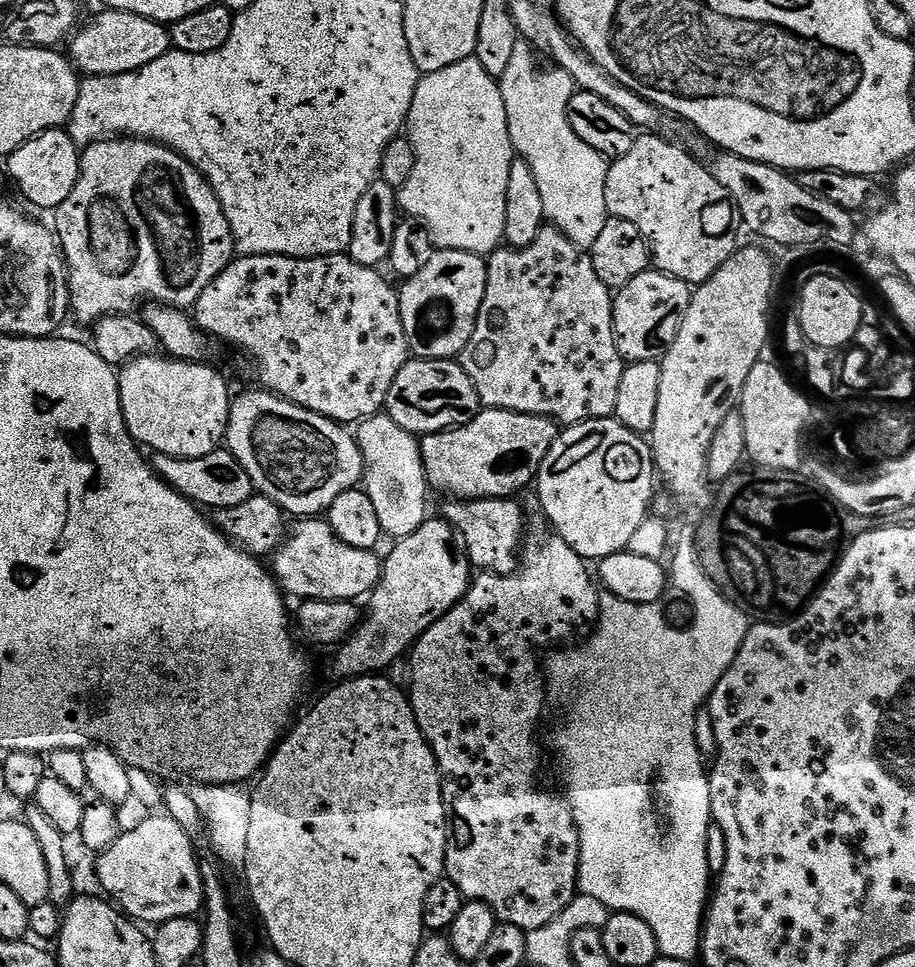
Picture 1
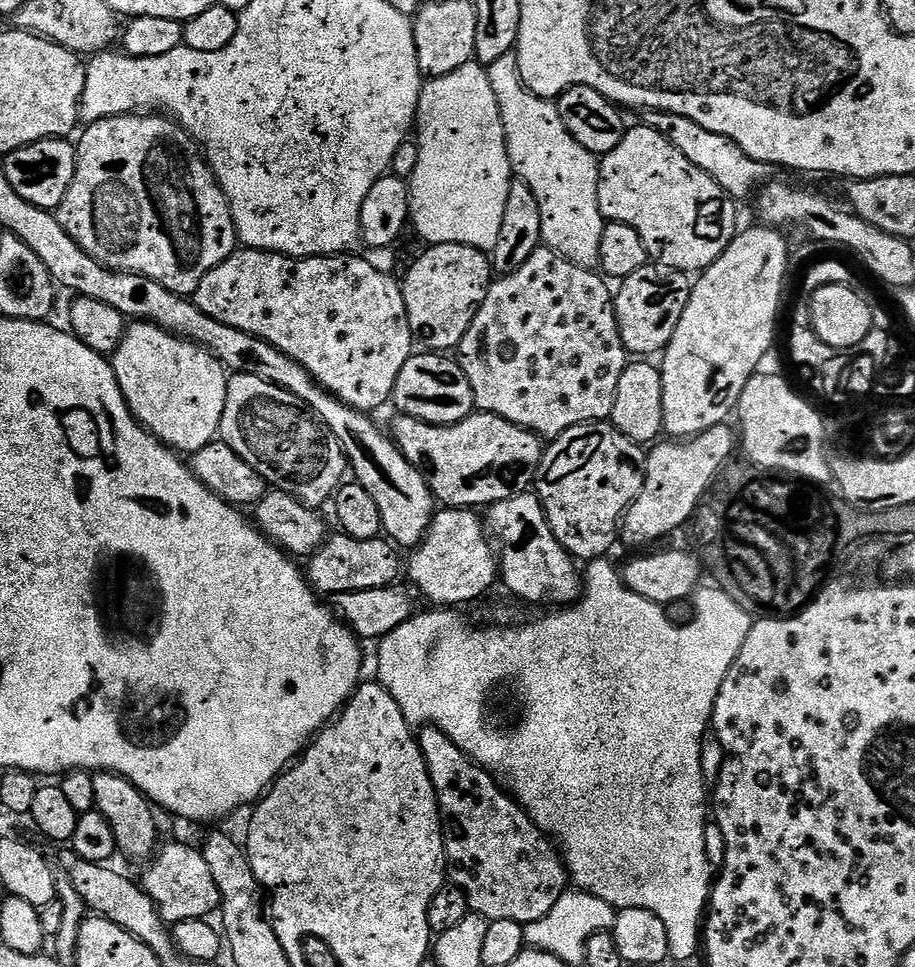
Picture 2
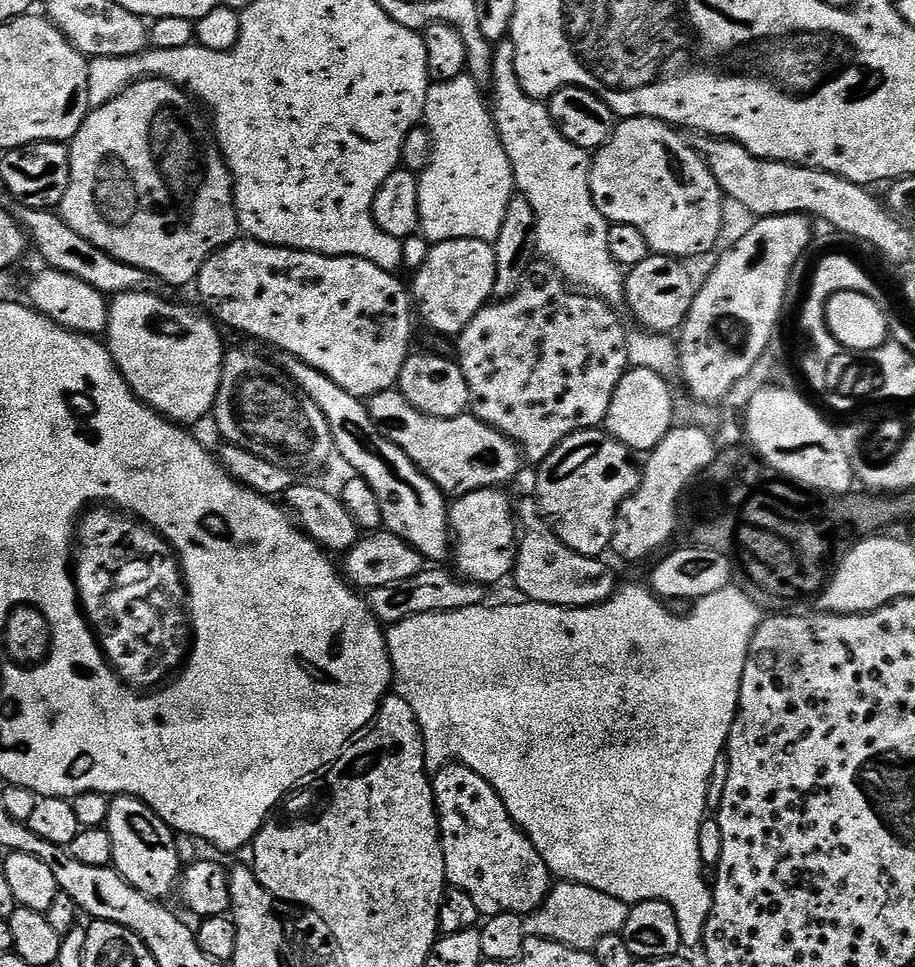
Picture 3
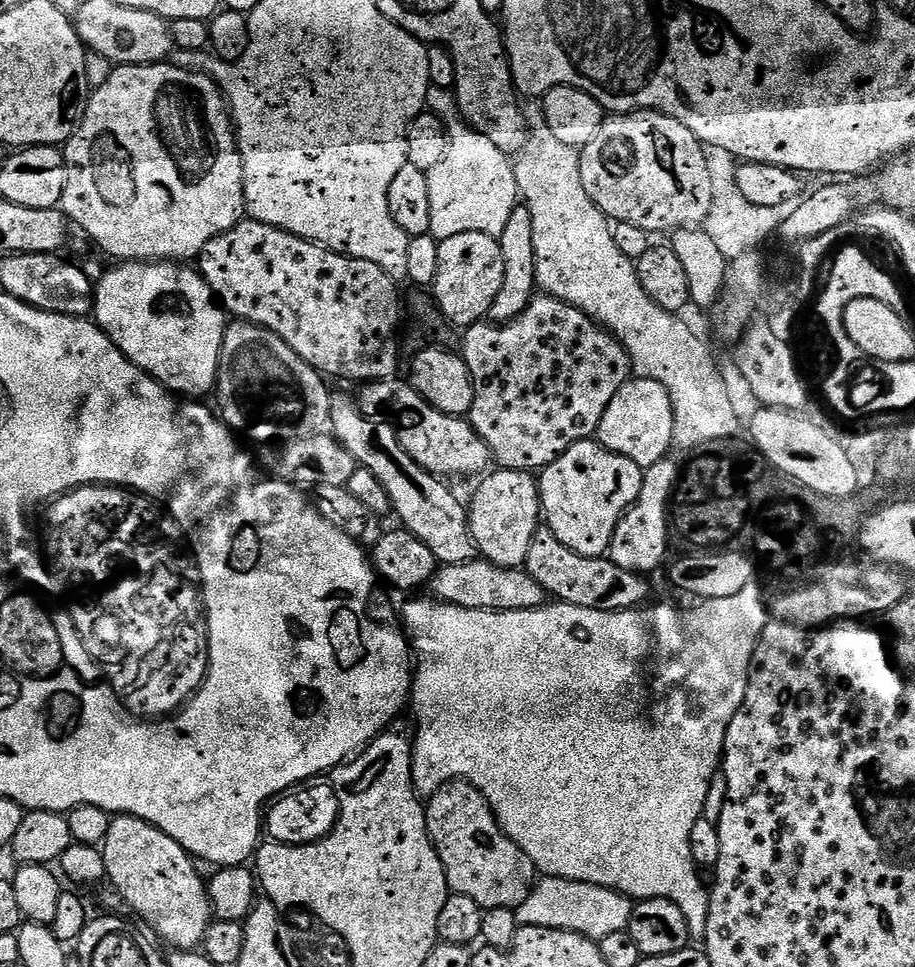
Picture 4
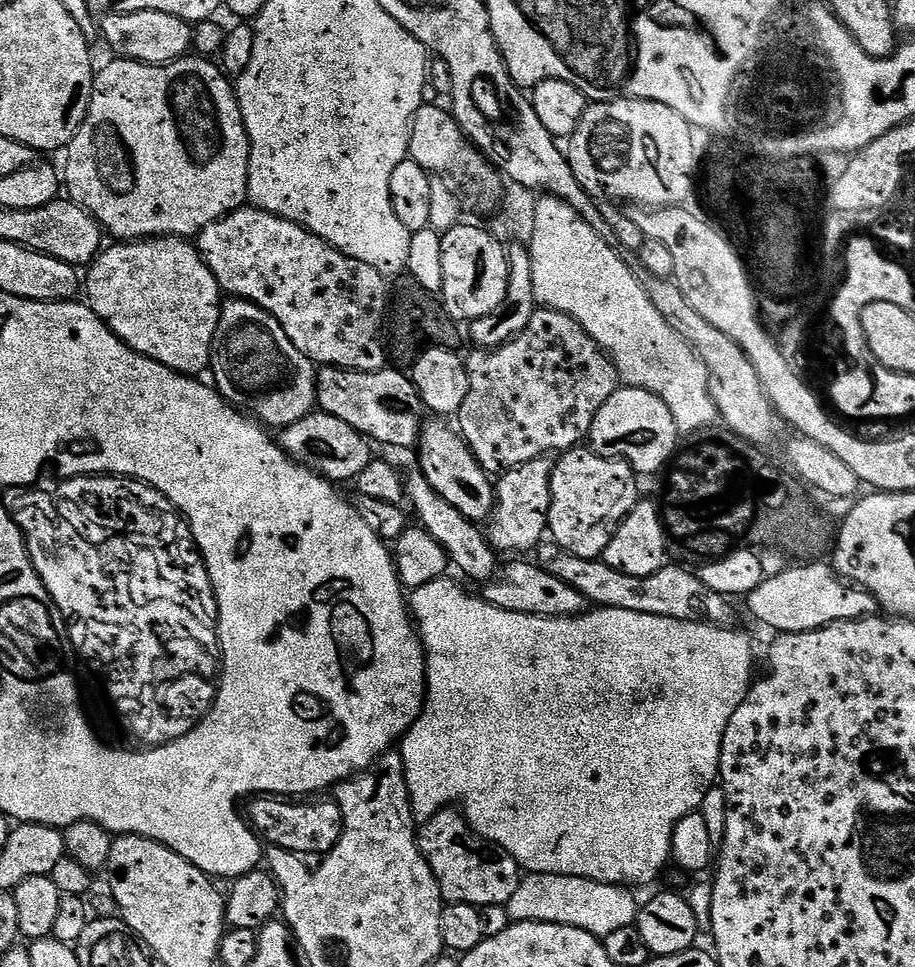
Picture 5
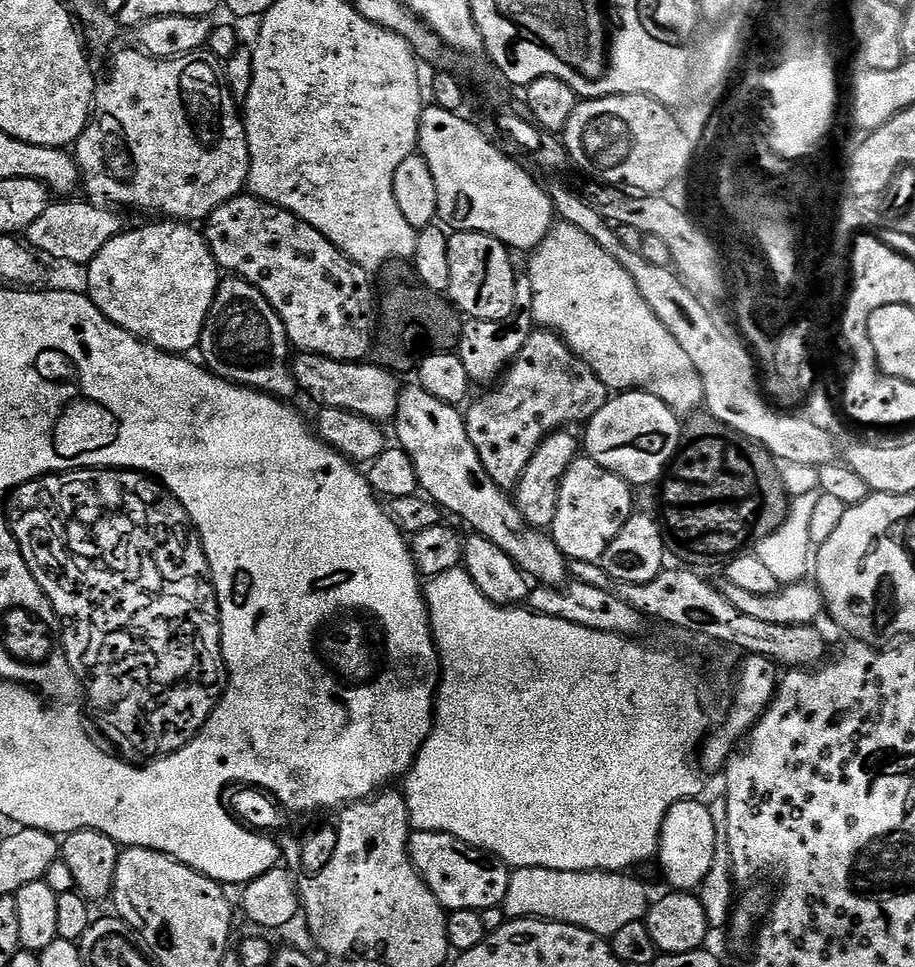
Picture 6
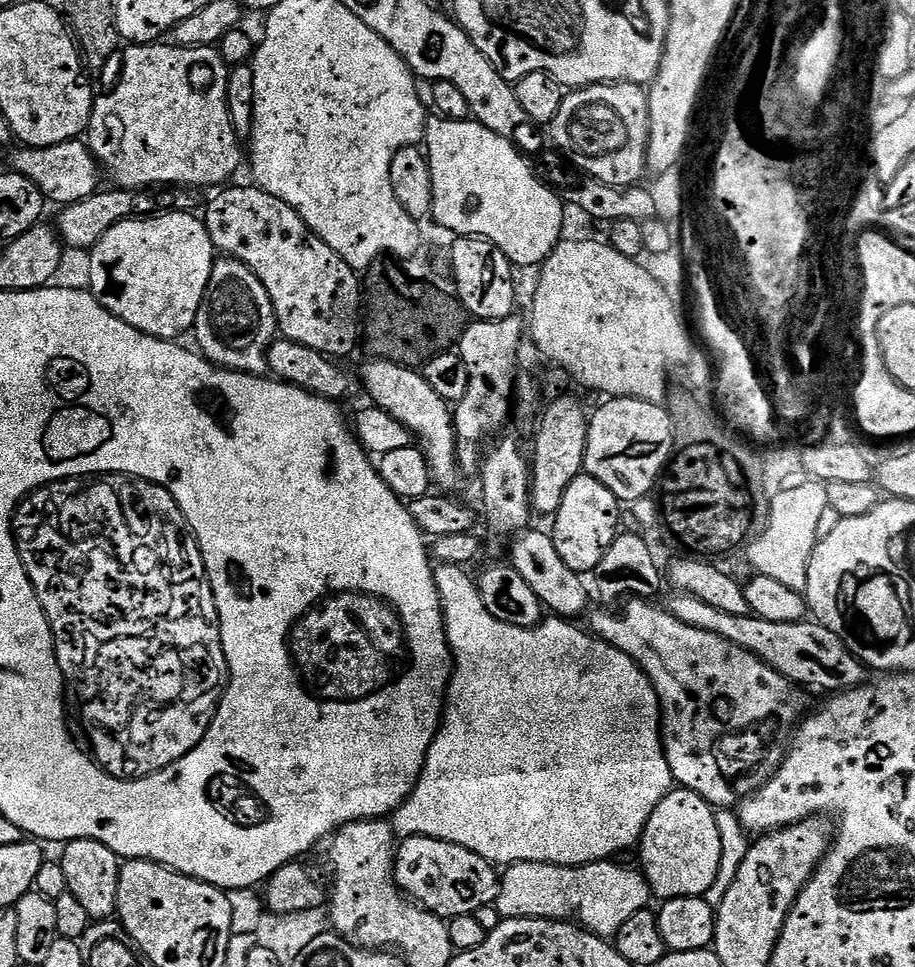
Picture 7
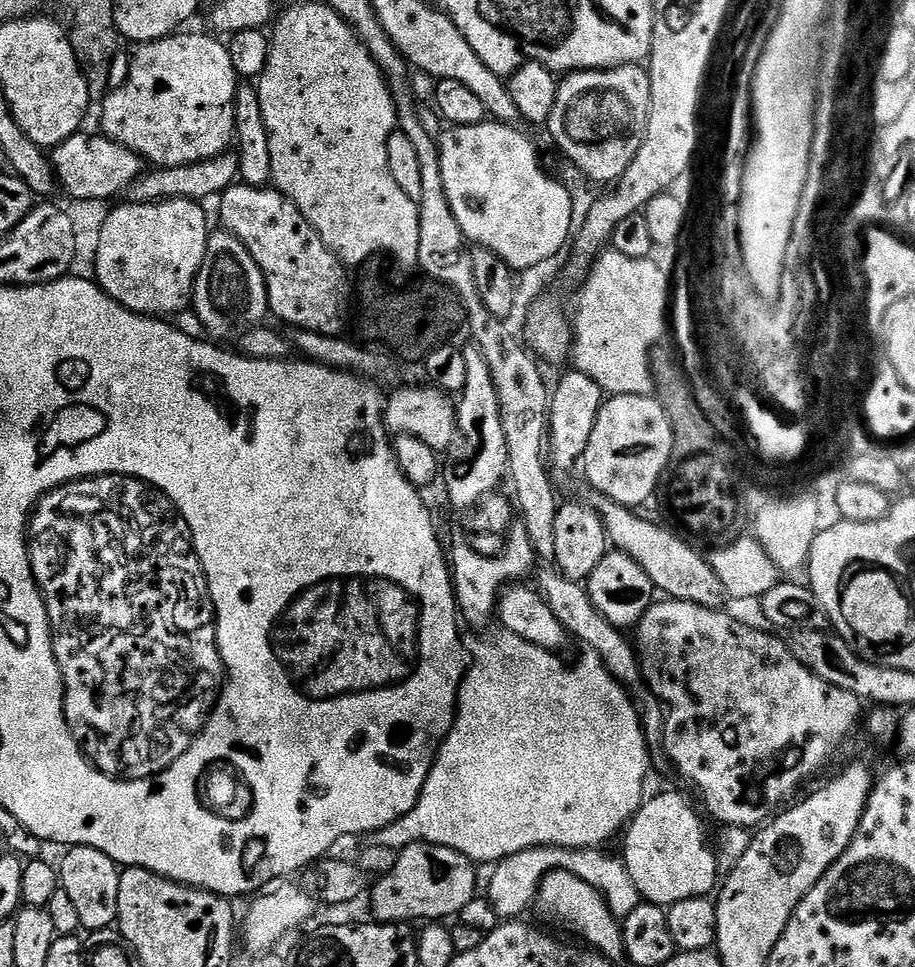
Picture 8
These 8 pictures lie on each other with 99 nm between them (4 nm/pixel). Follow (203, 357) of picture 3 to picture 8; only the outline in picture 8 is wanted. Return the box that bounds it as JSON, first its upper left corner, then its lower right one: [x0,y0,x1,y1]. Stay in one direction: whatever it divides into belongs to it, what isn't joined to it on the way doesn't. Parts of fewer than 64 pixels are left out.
[95,200,210,318]

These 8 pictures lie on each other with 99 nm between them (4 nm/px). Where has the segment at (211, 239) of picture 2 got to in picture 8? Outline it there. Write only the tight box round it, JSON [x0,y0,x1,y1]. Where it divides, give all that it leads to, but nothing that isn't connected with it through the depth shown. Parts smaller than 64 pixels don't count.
[99,34,238,168]

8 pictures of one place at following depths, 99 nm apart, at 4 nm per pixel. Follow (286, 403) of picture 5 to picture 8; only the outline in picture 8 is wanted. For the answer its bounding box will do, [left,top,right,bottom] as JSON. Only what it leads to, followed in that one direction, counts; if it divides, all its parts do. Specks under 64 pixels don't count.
[191,230,269,342]

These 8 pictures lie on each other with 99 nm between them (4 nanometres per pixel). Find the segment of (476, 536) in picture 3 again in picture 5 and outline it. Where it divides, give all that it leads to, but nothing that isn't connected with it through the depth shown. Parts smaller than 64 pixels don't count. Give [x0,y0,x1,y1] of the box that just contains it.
[486,458,553,554]

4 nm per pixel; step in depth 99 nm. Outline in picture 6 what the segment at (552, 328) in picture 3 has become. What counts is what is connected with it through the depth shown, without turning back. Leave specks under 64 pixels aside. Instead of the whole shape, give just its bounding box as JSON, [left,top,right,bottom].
[464,330,610,490]

